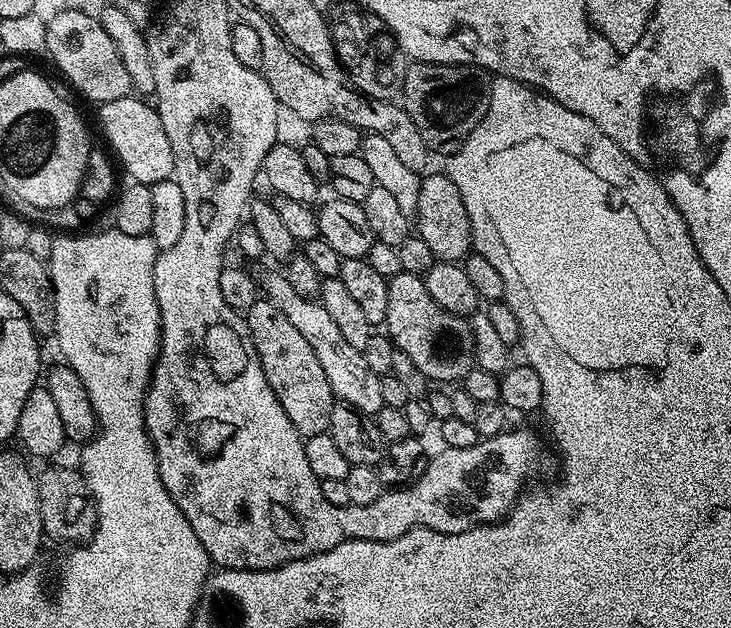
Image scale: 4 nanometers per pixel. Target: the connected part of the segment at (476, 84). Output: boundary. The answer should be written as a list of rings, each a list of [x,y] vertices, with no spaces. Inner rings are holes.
[[[412,62],[404,70],[402,107],[408,111],[422,142],[426,142],[429,153],[457,152],[470,138],[470,130],[482,122],[490,106],[492,80],[489,73],[470,64],[431,64]]]

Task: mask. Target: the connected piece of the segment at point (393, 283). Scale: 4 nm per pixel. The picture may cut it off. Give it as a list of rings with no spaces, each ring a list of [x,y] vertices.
[[[409,272],[388,277],[386,294],[388,305],[384,324],[396,351],[406,354],[430,382],[441,380],[444,384],[452,384],[455,380],[456,383],[463,381],[476,359],[469,321],[442,310],[442,306],[430,298],[430,290],[426,290],[423,279]]]

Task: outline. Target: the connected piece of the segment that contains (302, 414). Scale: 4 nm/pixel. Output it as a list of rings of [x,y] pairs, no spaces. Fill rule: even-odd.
[[[266,298],[258,299],[246,313],[248,333],[254,342],[254,350],[258,354],[258,362],[262,362],[262,374],[266,374],[266,382],[270,382],[270,390],[274,390],[274,398],[286,410],[286,418],[295,426],[301,437],[328,431],[330,414],[337,404],[332,393],[330,382],[326,382],[326,373],[314,355],[310,342],[287,319],[278,306],[271,304]]]

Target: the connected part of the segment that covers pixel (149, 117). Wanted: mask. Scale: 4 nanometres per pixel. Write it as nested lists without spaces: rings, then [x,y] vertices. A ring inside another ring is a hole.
[[[129,94],[99,105],[98,111],[100,128],[108,139],[107,147],[111,155],[124,163],[125,170],[132,175],[129,177],[135,183],[151,186],[173,179],[174,150],[170,150],[170,138],[166,138],[166,126],[162,126],[162,118],[147,99]]]

